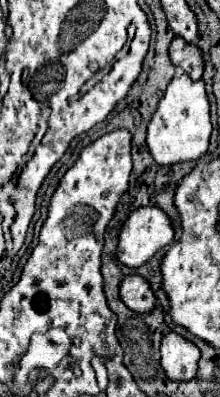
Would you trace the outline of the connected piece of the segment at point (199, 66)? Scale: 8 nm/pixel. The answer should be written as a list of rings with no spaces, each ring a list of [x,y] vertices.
[[[174,37],[170,43],[170,59],[176,67],[190,75],[192,81],[202,79],[204,73],[204,53],[200,47],[186,43],[182,37]]]

